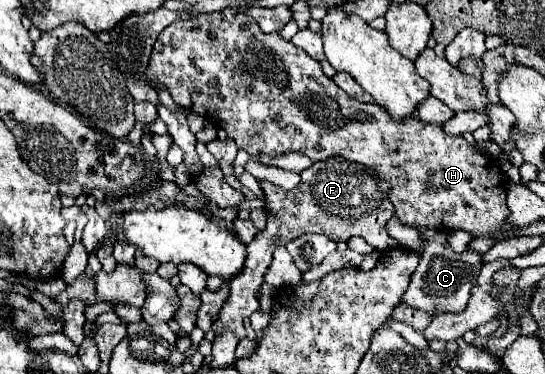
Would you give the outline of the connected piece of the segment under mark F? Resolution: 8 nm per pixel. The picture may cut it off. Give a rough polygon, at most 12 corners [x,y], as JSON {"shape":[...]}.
{"shape":[[332,157],[286,191],[260,181],[268,225],[212,325],[246,337],[276,247],[304,233],[398,245],[388,183]]}

